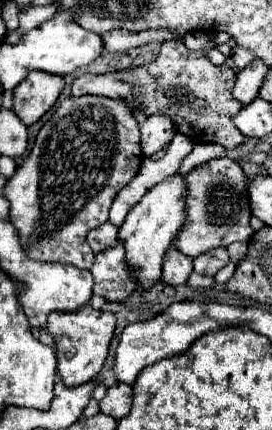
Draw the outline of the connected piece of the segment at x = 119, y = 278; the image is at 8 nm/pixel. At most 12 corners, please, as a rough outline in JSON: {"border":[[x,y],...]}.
{"border":[[121,241],[95,257],[93,293],[125,301],[137,281]]}

